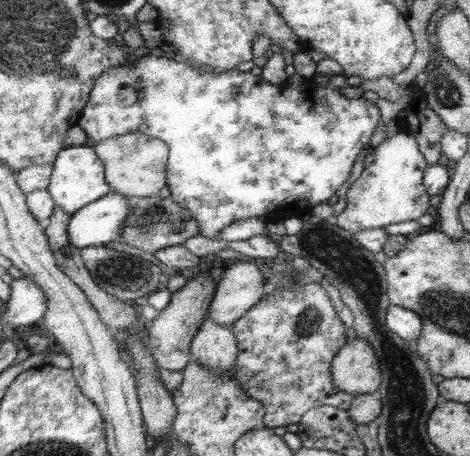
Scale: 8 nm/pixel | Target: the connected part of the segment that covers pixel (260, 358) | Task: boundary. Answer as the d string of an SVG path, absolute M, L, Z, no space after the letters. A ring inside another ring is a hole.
M297 283L293 289L273 290L263 297L263 301L246 316L238 319L231 328L238 337L240 353L235 363L235 379L243 383L245 391L265 405L267 413L263 425L267 428L298 424L310 409L322 405L332 405L344 410L352 406L355 394L339 390L332 376L335 356L350 340L347 326L339 317L331 301L330 294L321 283Z

